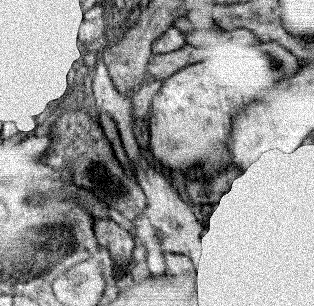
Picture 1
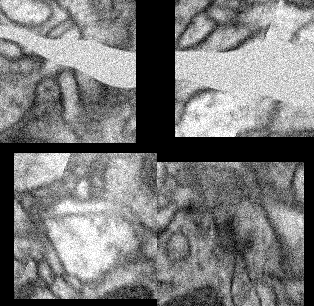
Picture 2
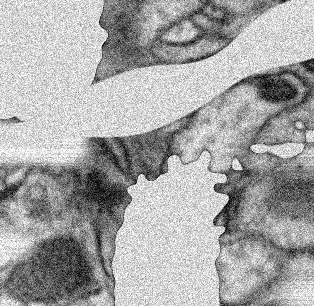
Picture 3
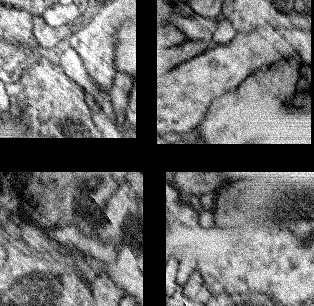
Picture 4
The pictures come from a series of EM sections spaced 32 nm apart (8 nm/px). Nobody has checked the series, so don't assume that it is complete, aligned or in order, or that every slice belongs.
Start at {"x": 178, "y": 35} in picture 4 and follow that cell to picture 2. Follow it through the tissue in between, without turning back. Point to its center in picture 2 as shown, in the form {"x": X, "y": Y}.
{"x": 199, "y": 29}

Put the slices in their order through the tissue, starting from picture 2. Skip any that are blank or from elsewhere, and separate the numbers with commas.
2, 3, 1, 4

